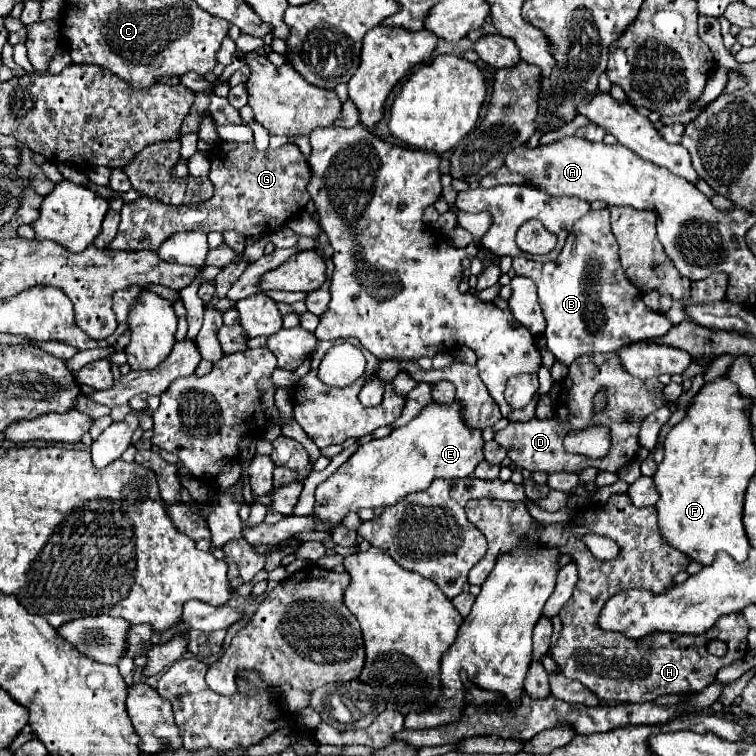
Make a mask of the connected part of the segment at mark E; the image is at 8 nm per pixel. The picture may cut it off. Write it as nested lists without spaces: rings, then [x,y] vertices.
[[[429,404],[409,424],[391,432],[383,440],[363,444],[339,470],[321,482],[315,490],[315,508],[309,516],[317,518],[317,532],[329,532],[341,524],[347,512],[361,508],[393,506],[407,494],[427,490],[435,478],[465,478],[483,460],[481,430],[469,430],[461,418],[459,406]]]

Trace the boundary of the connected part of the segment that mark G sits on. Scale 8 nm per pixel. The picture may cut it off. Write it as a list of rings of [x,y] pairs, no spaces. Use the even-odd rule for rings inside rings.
[[[219,142],[209,150],[209,178],[215,186],[211,200],[193,206],[165,206],[157,198],[141,196],[121,208],[121,224],[117,238],[107,246],[111,250],[157,250],[169,236],[181,230],[227,232],[237,230],[245,236],[275,232],[293,214],[301,212],[309,202],[305,190],[311,180],[311,170],[295,144],[285,144],[277,150],[259,152],[253,142]]]

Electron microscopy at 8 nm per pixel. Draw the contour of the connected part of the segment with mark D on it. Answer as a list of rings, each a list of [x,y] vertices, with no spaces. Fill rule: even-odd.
[[[589,354],[577,358],[569,366],[569,374],[561,384],[557,400],[557,410],[555,416],[549,420],[531,420],[531,422],[517,422],[509,424],[505,430],[495,434],[495,442],[501,444],[507,450],[507,456],[515,462],[515,466],[529,470],[529,472],[581,472],[583,468],[597,468],[597,470],[607,470],[607,472],[617,472],[621,466],[629,464],[635,458],[637,450],[637,428],[639,422],[655,412],[657,408],[665,406],[667,400],[663,396],[663,384],[657,378],[641,380],[629,376],[619,360],[617,354]],[[599,388],[607,390],[607,408],[603,412],[593,410],[593,396],[599,392]],[[627,414],[631,420],[627,420]],[[587,426],[607,426],[611,430],[611,450],[605,458],[601,460],[591,460],[585,456],[577,454],[567,454],[563,448],[563,438],[571,430],[581,430]]]

